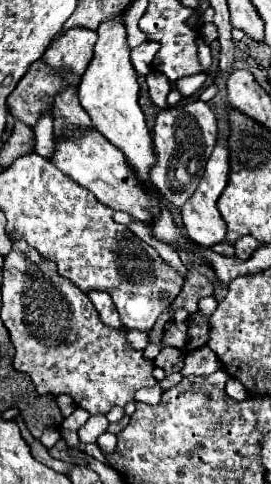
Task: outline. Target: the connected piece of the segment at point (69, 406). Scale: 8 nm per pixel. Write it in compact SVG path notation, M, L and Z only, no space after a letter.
M67 394L57 396L57 404L59 404L59 408L61 408L61 412L63 412L65 418L69 417L77 407L74 400L70 396L67 396Z

